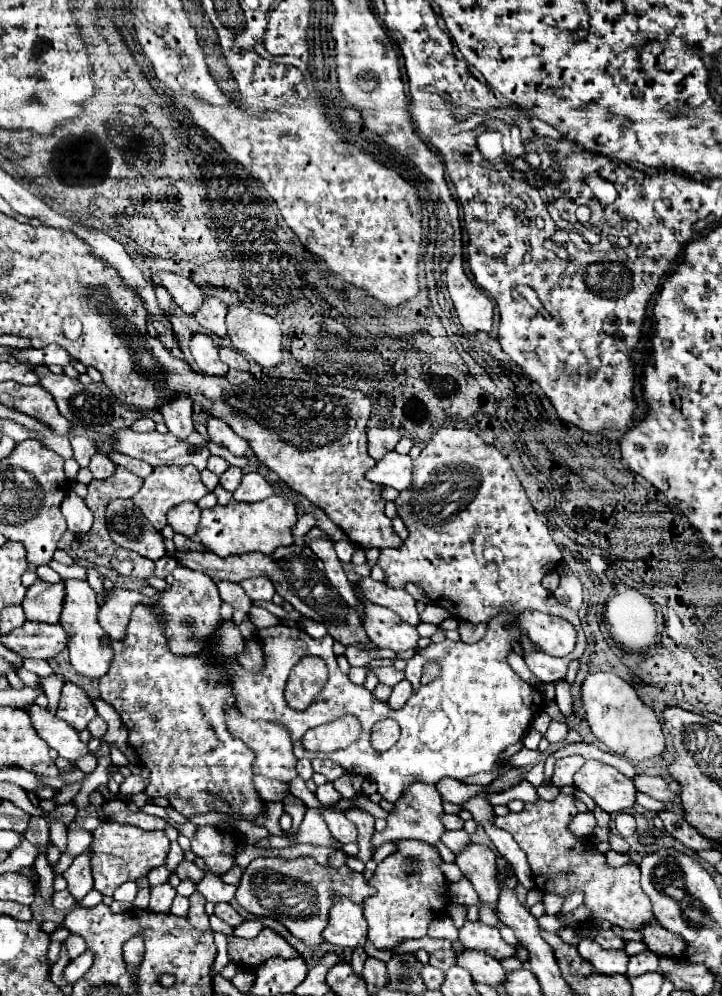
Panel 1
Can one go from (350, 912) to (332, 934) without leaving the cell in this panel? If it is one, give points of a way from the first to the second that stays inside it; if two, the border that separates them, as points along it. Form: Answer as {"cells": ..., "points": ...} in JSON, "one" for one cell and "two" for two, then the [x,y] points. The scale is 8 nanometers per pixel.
{"cells":"one","points":[[342,923]]}

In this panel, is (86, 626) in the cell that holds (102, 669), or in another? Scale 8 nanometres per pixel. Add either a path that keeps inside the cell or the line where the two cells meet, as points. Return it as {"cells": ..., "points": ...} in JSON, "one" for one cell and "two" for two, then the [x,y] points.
{"cells":"one","points":[[89,648]]}

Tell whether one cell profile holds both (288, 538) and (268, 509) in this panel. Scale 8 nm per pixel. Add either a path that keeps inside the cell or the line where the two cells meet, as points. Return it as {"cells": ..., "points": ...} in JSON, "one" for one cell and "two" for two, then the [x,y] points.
{"cells":"one","points":[[277,524]]}

